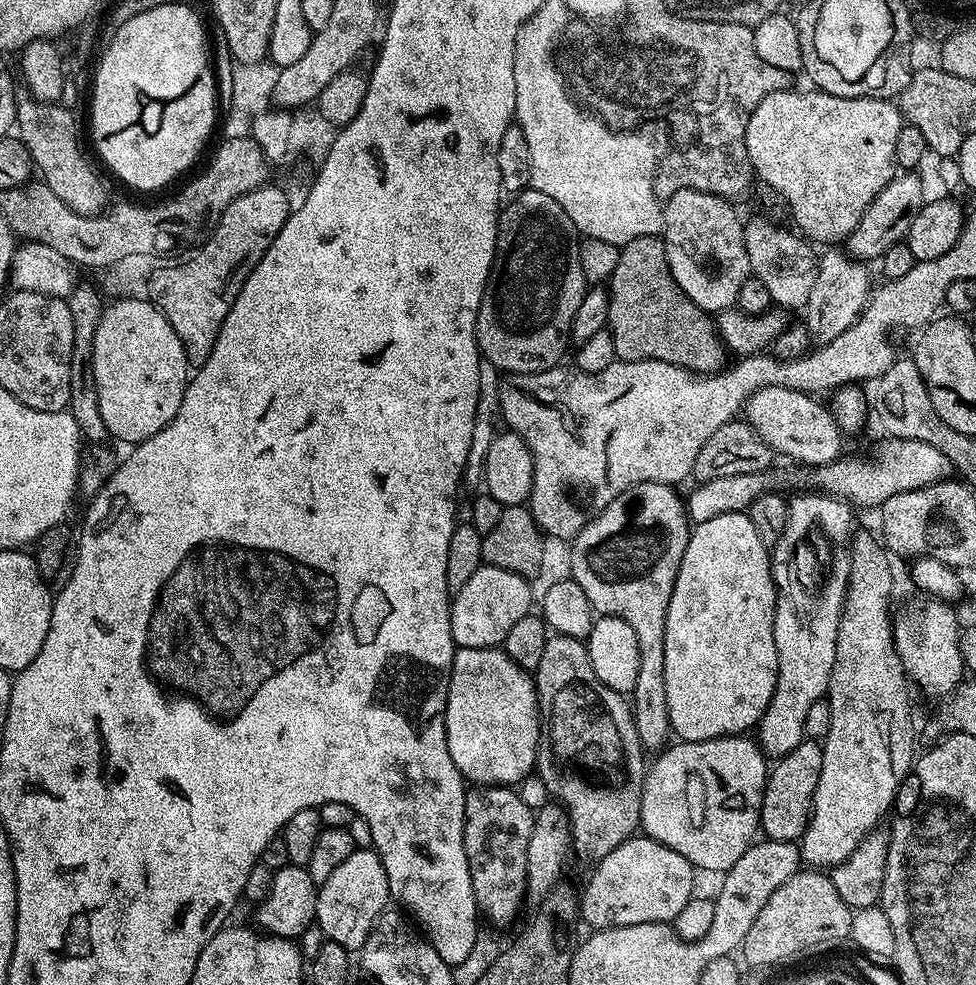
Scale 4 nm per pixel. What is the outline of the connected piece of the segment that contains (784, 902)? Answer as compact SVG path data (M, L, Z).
M797 870L766 898L766 906L762 906L758 918L754 918L754 926L750 926L750 934L746 934L742 953L752 968L767 969L768 964L780 964L807 948L832 944L835 940L847 941L852 913L853 909L838 898L831 875L820 870Z

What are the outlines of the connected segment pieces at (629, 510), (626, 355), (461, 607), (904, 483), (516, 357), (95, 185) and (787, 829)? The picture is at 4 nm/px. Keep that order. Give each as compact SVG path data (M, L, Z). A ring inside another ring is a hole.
M635 484L627 488L614 502L610 502L592 517L583 530L571 541L571 579L586 590L593 613L600 616L617 616L627 622L638 638L638 679L630 693L632 717L638 730L640 745L646 750L660 750L669 743L670 725L666 706L666 610L670 606L670 594L674 594L674 582L678 578L678 566L682 554L686 554L686 542L690 531L690 521L685 501L671 484Z
M639 236L620 249L618 266L614 266L612 279L607 281L606 291L610 310L607 331L614 338L614 350L621 360L657 360L670 362L697 374L715 374L725 367L726 349L720 341L713 317L703 312L678 286L664 253L664 242L660 236Z
M489 564L476 569L462 590L450 600L452 640L457 648L495 648L503 645L506 634L534 608L532 588L525 577Z
M889 438L882 440L876 448L876 457L873 460L867 460L864 456L852 456L849 460L841 458L813 467L811 487L846 500L853 506L861 504L864 508L875 509L884 504L886 498L894 498L894 494L925 488L953 475L953 466L946 455L940 454L934 446L927 445L926 442Z
M531 186L509 200L498 217L494 262L476 315L476 344L481 357L501 368L501 373L529 377L533 372L548 372L563 361L560 359L570 345L572 319L584 297L586 281L580 261L581 237L566 210Z
M27 94L17 95L15 127L18 132L20 128L19 139L28 147L33 165L44 175L41 176L42 183L54 190L54 194L58 194L58 198L62 198L70 210L83 216L95 216L105 207L104 188L80 149L80 132L76 129L76 120L71 110L64 106L60 102L47 104Z
M804 739L790 754L779 757L771 765L760 807L759 831L770 840L799 841L808 829L812 814L812 795L822 770L823 747L817 741Z

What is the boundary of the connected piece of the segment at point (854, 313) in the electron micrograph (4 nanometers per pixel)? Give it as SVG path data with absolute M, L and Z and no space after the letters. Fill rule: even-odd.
M838 248L825 252L817 261L813 289L804 309L806 316L802 318L811 343L817 347L829 344L845 333L867 307L872 292L869 267L863 261L852 259Z

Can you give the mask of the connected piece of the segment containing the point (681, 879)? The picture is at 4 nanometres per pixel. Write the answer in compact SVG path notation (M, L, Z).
M634 834L626 842L622 842L614 850L610 850L610 854L606 854L606 858L595 861L592 877L584 884L584 892L578 896L578 916L582 921L585 920L589 924L589 929L599 930L602 928L621 928L622 926L638 926L639 924L668 924L678 914L678 910L682 910L682 906L686 906L686 902L692 899L694 889L692 889L692 875L694 869L690 862L686 862L686 858L682 858L682 854L678 854L678 850L670 850L670 846L662 846L662 842L652 840L649 836L643 834Z

